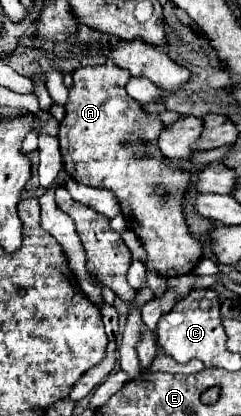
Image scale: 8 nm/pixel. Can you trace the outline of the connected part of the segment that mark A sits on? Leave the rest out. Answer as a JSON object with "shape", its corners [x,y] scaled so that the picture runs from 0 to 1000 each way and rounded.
{"shape":[[[444,144],[436,154],[344,159],[311,168],[303,216],[286,221],[286,245],[270,255],[278,274],[253,288],[237,332],[245,332],[245,356],[253,356],[278,418],[320,438],[452,452],[477,462],[535,548],[577,567],[610,606],[610,644],[635,659],[693,673],[718,663],[759,663],[801,654],[842,611],[842,582],[809,563],[793,563],[759,510],[759,481],[784,452],[793,413],[734,404],[685,375],[668,375],[668,361],[651,356],[651,322],[668,322],[685,303],[643,269],[610,269],[593,250],[527,231],[519,202],[535,192],[544,192],[544,173],[519,163],[494,163],[461,144]]]}

